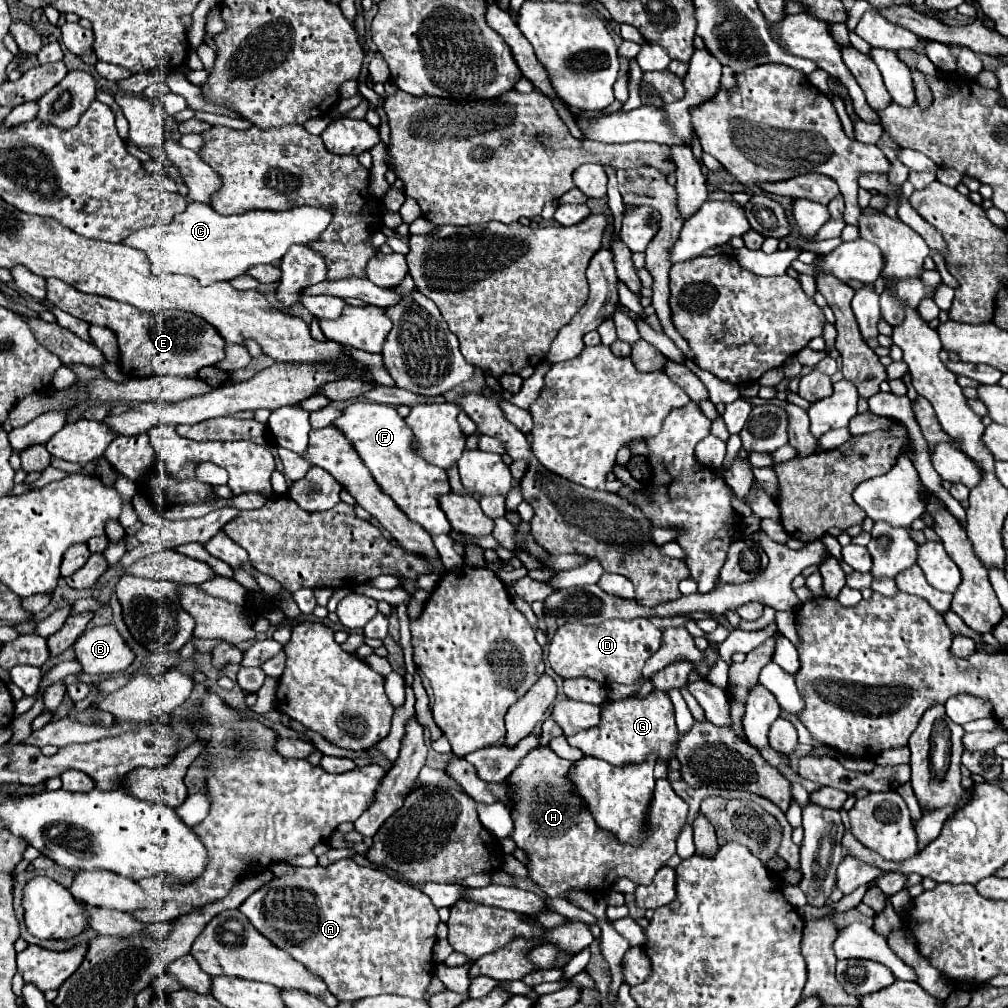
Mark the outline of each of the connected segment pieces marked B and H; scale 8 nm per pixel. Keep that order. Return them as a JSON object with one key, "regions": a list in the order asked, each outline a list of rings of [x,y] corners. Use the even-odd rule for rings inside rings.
{"regions":[[[[113,625],[93,627],[85,631],[73,645],[75,659],[81,663],[85,673],[103,675],[125,671],[135,659],[123,637]]],[[[549,747],[529,751],[519,767],[509,775],[517,805],[513,807],[515,829],[509,835],[519,849],[529,855],[529,875],[543,887],[549,897],[563,897],[567,889],[583,889],[603,893],[617,877],[629,877],[637,885],[647,885],[671,855],[675,855],[675,841],[687,823],[689,805],[673,791],[667,777],[657,779],[655,797],[649,809],[651,835],[643,845],[633,847],[619,843],[613,835],[595,825],[585,805],[573,795],[571,783],[565,781],[571,761],[557,757]]]]}

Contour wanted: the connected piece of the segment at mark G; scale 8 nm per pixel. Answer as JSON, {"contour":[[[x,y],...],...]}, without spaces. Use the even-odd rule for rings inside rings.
{"contour":[[[653,691],[645,697],[629,697],[619,701],[605,701],[601,707],[601,725],[585,729],[577,735],[567,737],[569,745],[581,749],[585,755],[603,759],[613,765],[639,765],[649,755],[657,755],[657,763],[671,757],[677,741],[677,723],[673,703],[665,691]]]}

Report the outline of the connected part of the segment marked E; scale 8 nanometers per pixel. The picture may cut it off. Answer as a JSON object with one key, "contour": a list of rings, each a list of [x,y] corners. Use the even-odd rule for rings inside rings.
{"contour":[[[47,281],[47,301],[55,307],[87,321],[89,325],[101,325],[115,333],[121,349],[121,371],[127,377],[149,377],[149,375],[179,375],[191,377],[201,367],[213,365],[223,357],[225,341],[221,335],[201,317],[183,311],[141,311],[129,303],[119,303],[115,299],[85,295],[75,287],[59,281]]]}

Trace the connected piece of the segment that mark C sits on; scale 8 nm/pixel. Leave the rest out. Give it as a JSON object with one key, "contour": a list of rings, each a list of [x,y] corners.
{"contour":[[[191,201],[183,213],[179,213],[169,225],[153,225],[139,229],[131,233],[123,243],[131,245],[135,249],[141,249],[147,253],[151,261],[153,273],[183,273],[193,275],[199,279],[201,285],[211,285],[217,281],[231,281],[237,275],[243,275],[249,267],[255,267],[259,263],[275,263],[279,261],[285,251],[299,243],[299,245],[313,245],[319,241],[321,233],[327,229],[327,225],[333,219],[333,205],[329,207],[293,207],[287,211],[249,211],[241,215],[219,215],[213,207]]]}

